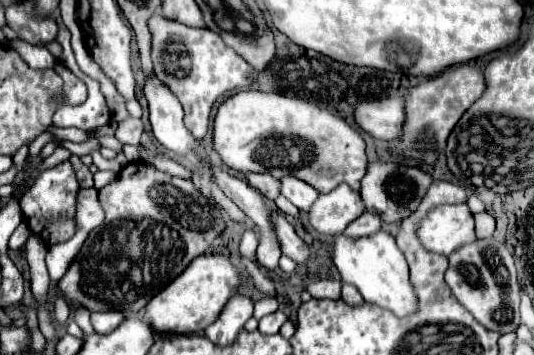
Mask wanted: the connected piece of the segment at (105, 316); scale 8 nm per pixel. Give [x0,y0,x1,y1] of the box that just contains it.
[92,313,126,333]

